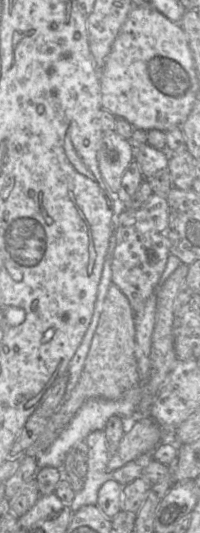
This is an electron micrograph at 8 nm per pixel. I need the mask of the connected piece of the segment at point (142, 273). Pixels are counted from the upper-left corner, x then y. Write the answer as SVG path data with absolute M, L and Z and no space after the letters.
M152 194L138 209L123 209L117 217L116 247L112 261L112 283L128 298L136 312L141 311L164 272L170 255L167 198Z

